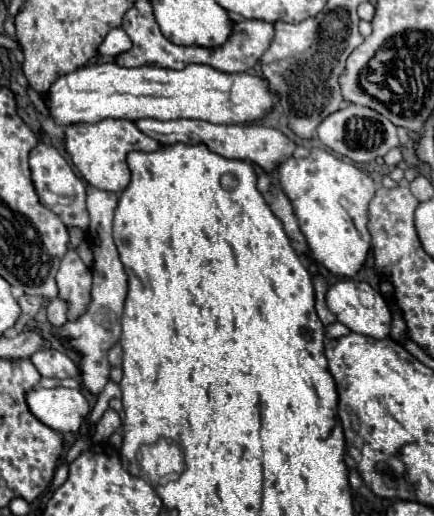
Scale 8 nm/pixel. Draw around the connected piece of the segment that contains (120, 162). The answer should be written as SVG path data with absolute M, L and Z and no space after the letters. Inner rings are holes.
M103 119L99 123L75 123L69 125L65 129L65 151L69 153L73 165L77 167L77 171L81 173L81 177L103 191L113 191L113 193L121 193L127 187L127 177L131 177L127 173L127 153L129 151L155 151L161 145L143 135L133 121L127 119Z

